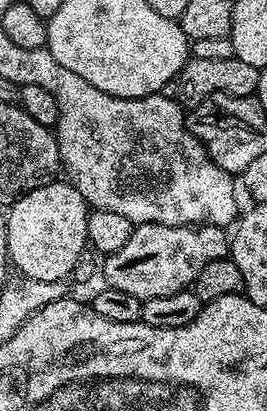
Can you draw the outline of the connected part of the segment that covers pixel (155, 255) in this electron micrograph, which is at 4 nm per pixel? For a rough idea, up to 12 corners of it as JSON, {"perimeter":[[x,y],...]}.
{"perimeter":[[220,225],[136,226],[104,284],[142,301],[229,257]]}

